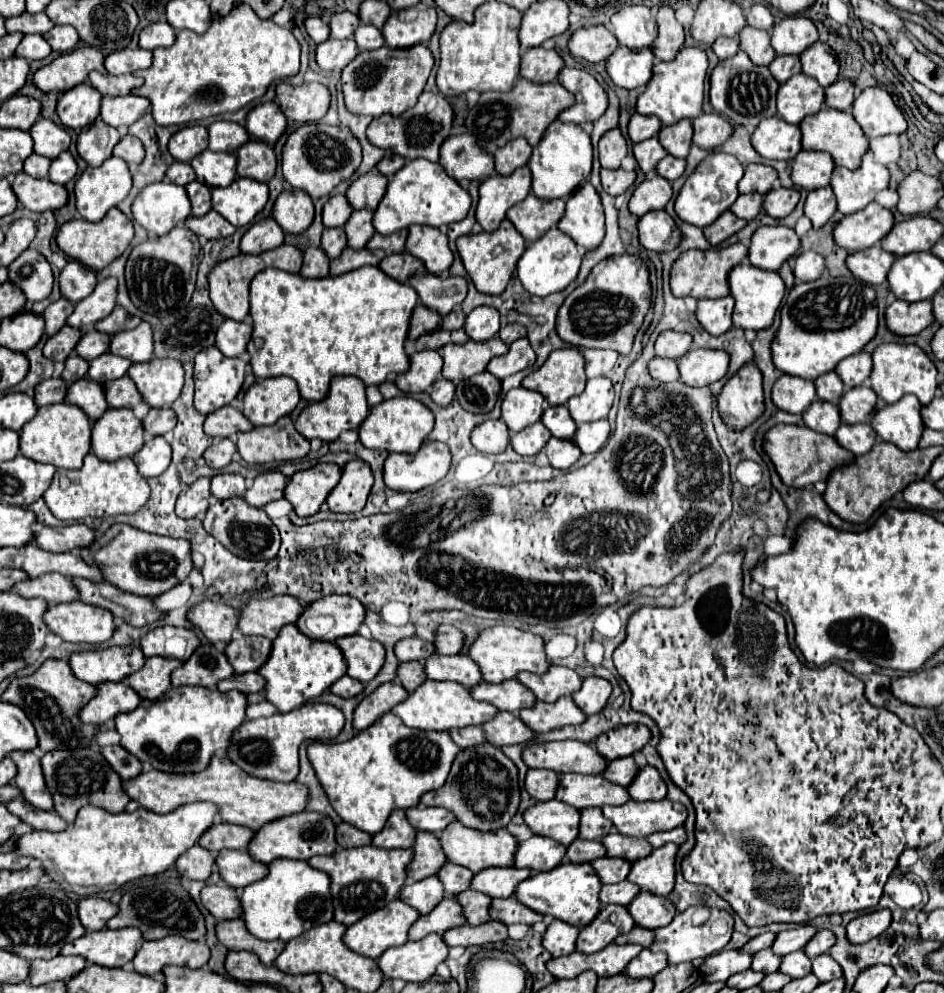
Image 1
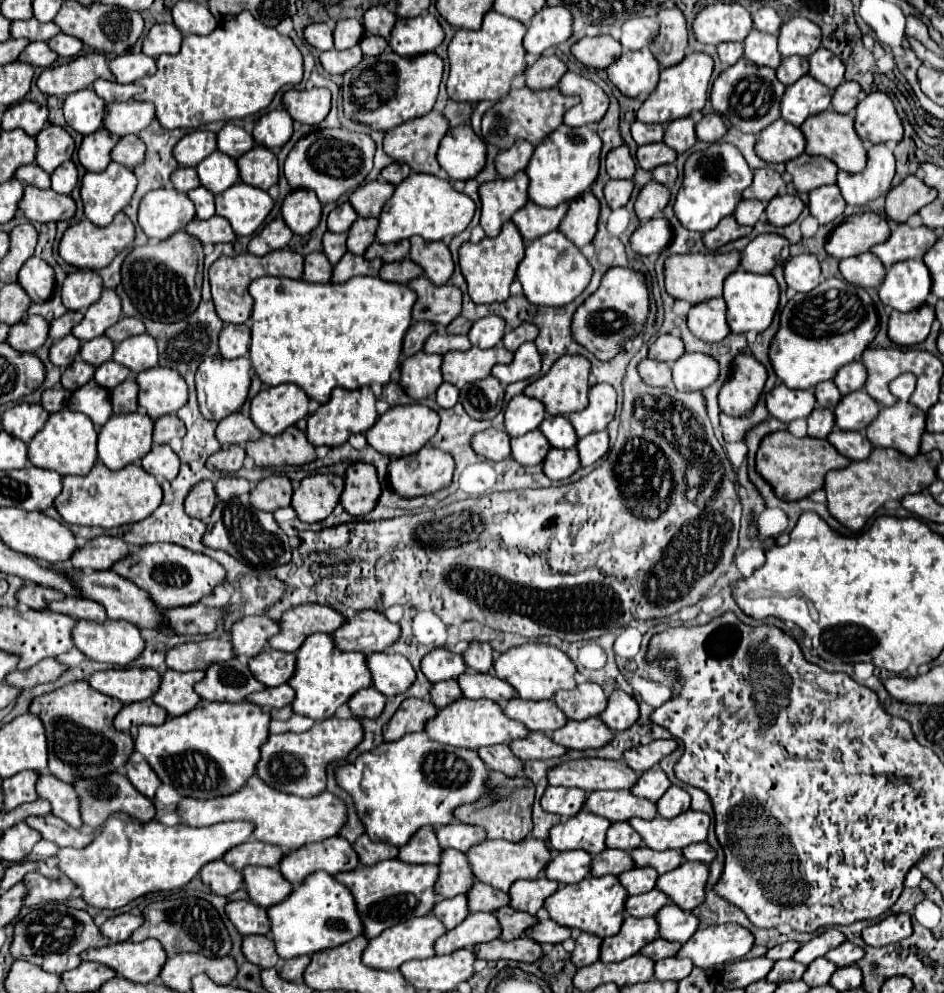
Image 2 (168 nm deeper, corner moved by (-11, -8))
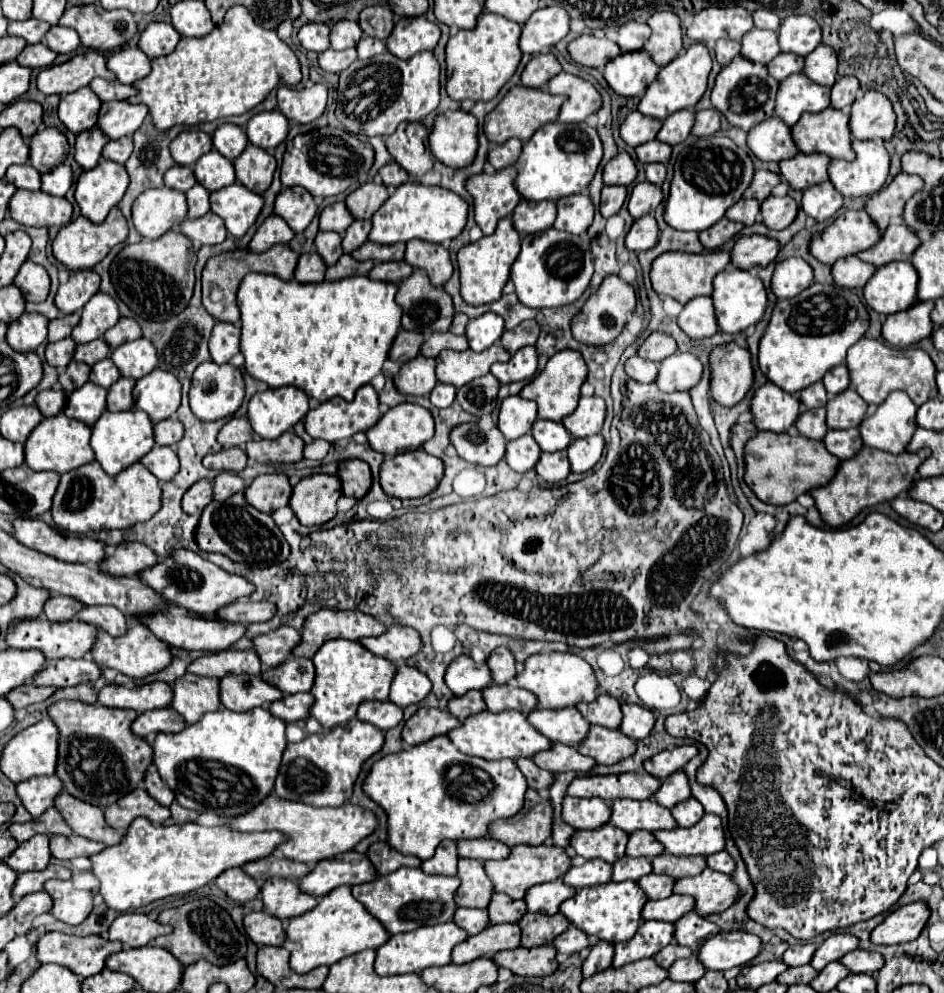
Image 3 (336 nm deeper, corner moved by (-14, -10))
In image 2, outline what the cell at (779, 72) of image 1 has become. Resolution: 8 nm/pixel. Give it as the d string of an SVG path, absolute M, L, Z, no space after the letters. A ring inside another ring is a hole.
M788 56L782 60L782 64L776 70L776 76L782 84L792 86L798 78L808 74L808 60L802 56Z

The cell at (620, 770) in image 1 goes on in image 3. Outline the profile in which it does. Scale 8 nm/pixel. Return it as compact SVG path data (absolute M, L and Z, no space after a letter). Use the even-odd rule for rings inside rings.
M675 772L673 776L669 776L667 780L661 780L661 788L655 794L657 804L665 806L665 808L673 808L675 804L683 802L691 798L691 786L689 786L689 778L685 772Z

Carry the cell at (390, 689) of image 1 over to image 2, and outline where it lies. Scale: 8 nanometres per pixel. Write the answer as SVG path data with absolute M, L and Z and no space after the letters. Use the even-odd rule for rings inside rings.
M406 698L398 710L394 712L394 716L390 718L390 722L384 728L384 740L392 742L402 738L408 732L422 732L424 730L424 722L428 718L436 716L436 708L432 706L430 700L422 700L422 698Z

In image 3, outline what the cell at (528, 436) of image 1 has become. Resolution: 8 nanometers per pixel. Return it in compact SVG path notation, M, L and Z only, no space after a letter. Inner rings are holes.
M525 434L525 436L517 438L517 440L507 442L505 462L515 472L527 472L527 470L531 470L537 464L539 456L541 456L541 448L531 438L531 434Z

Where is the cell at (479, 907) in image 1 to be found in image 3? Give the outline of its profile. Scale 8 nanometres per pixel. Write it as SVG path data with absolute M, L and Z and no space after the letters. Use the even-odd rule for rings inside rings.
M525 914L519 922L523 934L521 934L521 946L535 948L543 944L551 944L559 932L565 932L569 928L569 920L563 914L547 916L547 914Z

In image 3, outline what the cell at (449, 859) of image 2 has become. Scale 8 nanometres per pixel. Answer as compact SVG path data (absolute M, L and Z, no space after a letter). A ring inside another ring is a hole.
M461 858L457 876L461 878L461 886L455 894L455 902L463 908L487 908L493 896L493 884L485 874L483 862Z

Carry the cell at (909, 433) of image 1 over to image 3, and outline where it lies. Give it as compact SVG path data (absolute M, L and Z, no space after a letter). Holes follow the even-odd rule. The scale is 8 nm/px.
M891 392L889 398L877 406L875 414L861 422L859 432L863 444L891 454L905 452L905 446L917 430L915 412L917 406L905 392Z

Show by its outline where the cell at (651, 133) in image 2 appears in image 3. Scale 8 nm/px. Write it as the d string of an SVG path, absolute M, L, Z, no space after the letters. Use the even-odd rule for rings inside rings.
M635 110L623 120L623 124L619 128L619 134L621 134L625 144L635 148L643 142L653 140L657 136L659 128L661 128L661 120L655 120L651 116L643 116L641 112Z

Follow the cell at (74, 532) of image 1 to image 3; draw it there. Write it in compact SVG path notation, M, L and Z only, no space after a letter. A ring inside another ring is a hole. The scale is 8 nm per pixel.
M121 542L113 556L101 562L101 570L115 576L139 576L143 570L157 564L155 552L139 542Z

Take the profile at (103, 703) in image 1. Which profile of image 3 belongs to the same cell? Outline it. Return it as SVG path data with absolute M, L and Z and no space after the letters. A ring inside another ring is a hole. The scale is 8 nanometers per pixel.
M161 708L161 710L151 710L151 712L143 712L135 722L133 722L133 732L141 738L147 738L151 734L163 732L163 734L175 734L181 732L185 728L185 720L183 716L179 716L179 712L175 712L173 708Z

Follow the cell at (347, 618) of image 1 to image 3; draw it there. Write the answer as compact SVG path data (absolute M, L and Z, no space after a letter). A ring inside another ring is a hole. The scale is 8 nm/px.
M387 628L383 636L365 638L361 644L377 656L383 656L391 662L407 660L421 652L421 636L415 628Z

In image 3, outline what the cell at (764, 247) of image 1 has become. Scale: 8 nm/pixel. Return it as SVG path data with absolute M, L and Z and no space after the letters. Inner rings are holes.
M739 236L731 250L731 264L741 270L763 268L775 260L779 244L767 236Z

